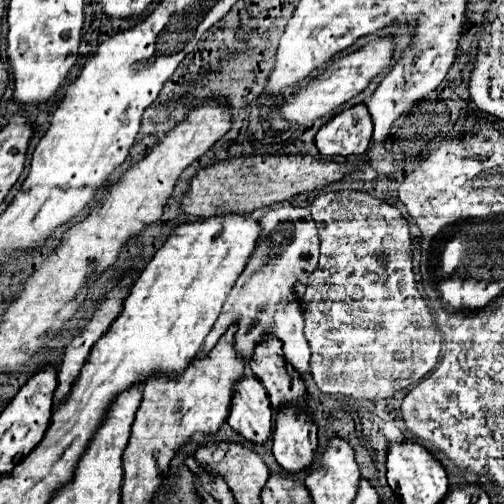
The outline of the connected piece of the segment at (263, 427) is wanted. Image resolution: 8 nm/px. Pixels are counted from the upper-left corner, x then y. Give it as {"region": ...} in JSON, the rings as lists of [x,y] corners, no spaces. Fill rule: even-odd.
{"region":[[[255,376],[239,380],[227,424],[251,444],[267,444],[273,432],[273,412],[267,390]]]}

